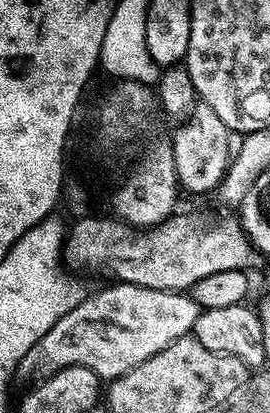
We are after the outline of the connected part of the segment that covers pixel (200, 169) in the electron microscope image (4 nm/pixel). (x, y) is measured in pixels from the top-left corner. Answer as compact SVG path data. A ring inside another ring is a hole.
M202 102L196 103L180 124L183 125L170 137L175 179L184 193L214 193L223 181L227 165L233 155L233 133L227 129L225 122L221 122L218 114Z

